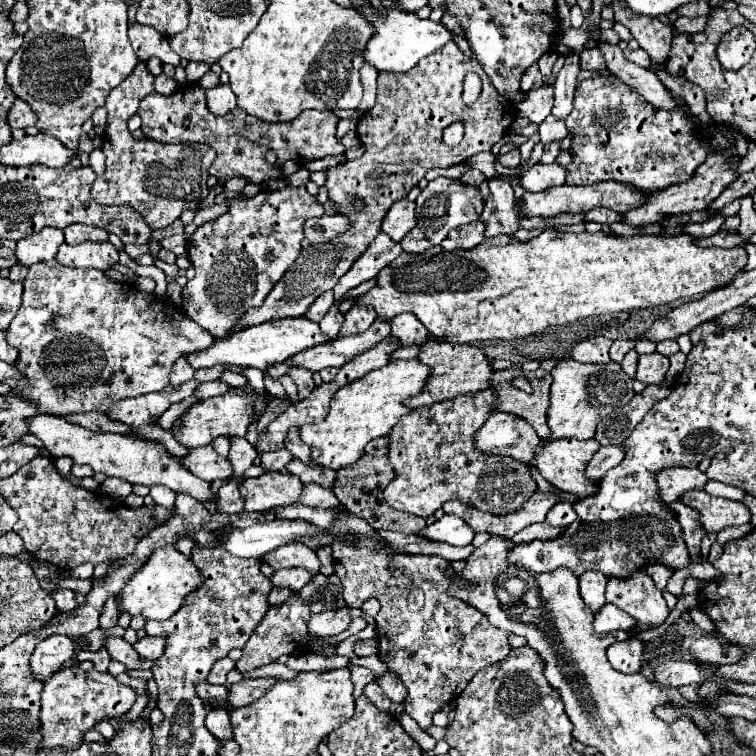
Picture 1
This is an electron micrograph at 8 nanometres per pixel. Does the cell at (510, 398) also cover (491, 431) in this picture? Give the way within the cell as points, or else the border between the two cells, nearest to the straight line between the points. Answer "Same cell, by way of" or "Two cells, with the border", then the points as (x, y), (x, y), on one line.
Two cells, with the border (492, 412), (500, 411), (517, 415), (517, 417), (524, 419), (538, 433), (538, 436), (542, 440)

